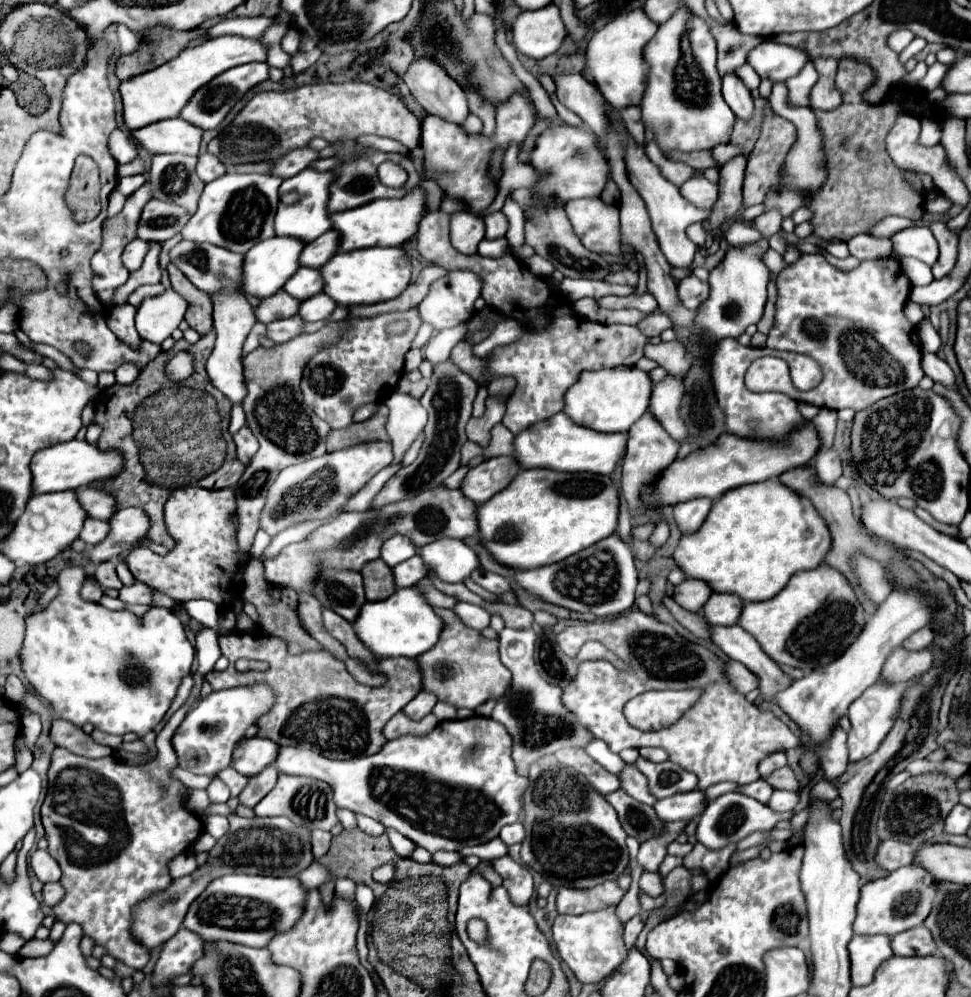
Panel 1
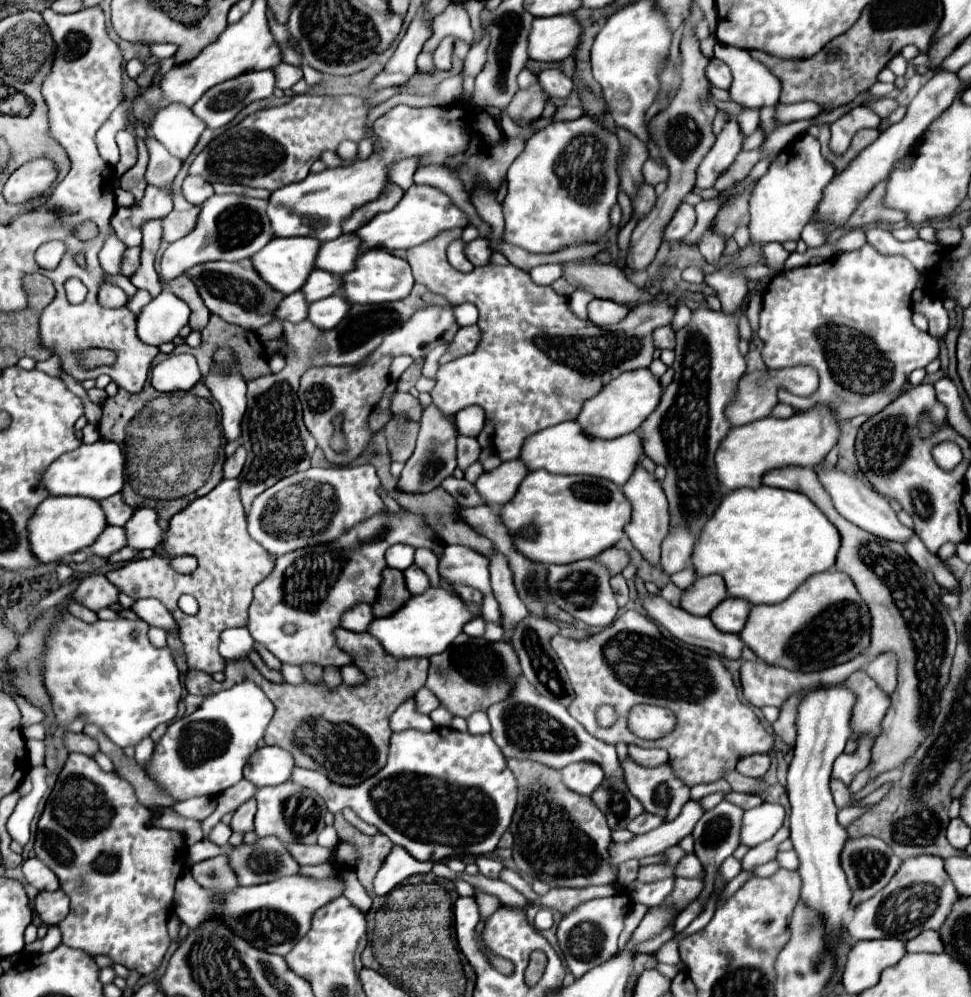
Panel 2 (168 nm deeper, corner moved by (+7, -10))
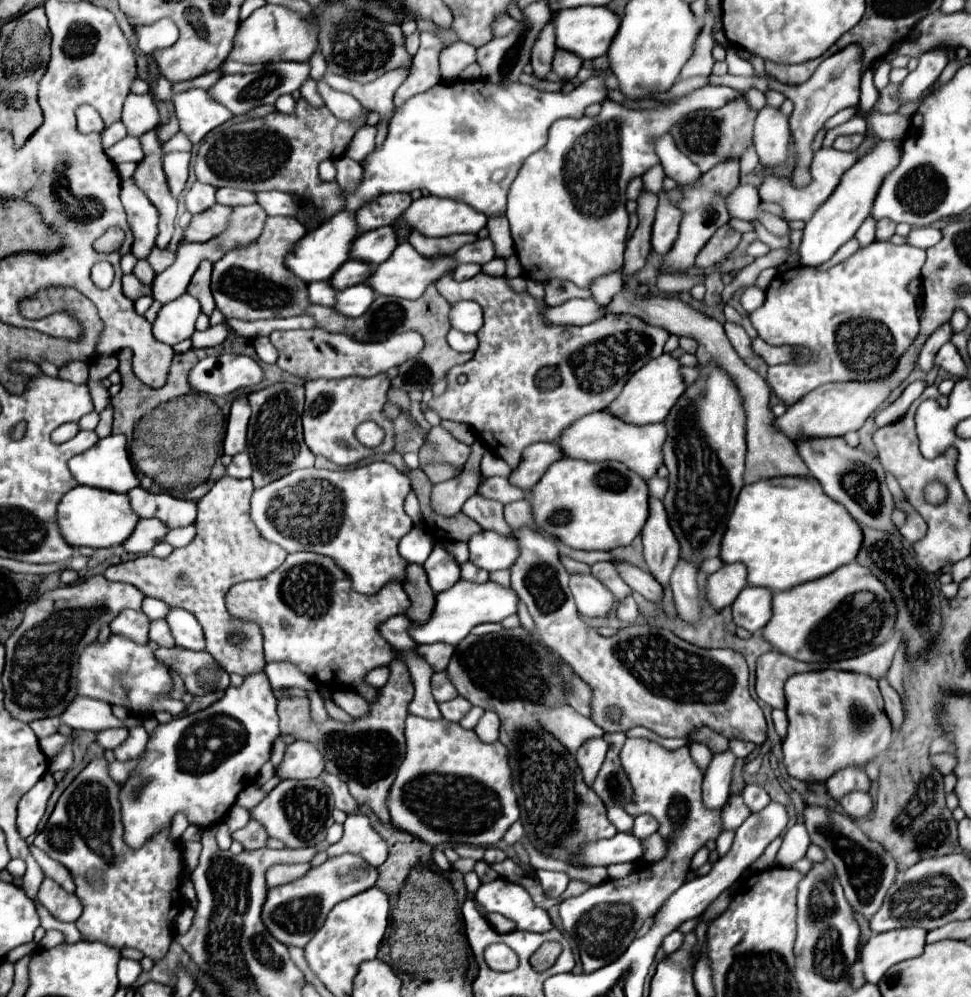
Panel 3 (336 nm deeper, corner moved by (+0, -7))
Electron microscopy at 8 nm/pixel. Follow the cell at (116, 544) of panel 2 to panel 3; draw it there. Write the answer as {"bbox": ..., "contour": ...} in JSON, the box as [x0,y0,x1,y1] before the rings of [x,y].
{"bbox":[121,519,167,555],"contour":[[[141,519],[133,529],[131,537],[121,543],[127,553],[147,555],[155,543],[159,543],[167,535],[167,525],[161,525],[157,519]]]}

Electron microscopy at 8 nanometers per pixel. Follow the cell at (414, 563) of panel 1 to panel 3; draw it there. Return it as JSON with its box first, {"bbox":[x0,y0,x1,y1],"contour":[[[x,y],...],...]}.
{"bbox":[423,547,459,593],"contour":[[[435,547],[429,559],[423,565],[429,585],[435,593],[441,593],[443,589],[449,589],[455,581],[459,581],[459,565],[455,559],[445,553],[443,547]]]}

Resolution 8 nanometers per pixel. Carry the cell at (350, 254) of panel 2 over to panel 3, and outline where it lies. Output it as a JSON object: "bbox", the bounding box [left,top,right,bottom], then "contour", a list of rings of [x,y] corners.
{"bbox":[349,227,397,265],"contour":[[[379,227],[373,231],[365,231],[353,239],[349,259],[379,265],[391,255],[395,245],[397,245],[395,227]]]}

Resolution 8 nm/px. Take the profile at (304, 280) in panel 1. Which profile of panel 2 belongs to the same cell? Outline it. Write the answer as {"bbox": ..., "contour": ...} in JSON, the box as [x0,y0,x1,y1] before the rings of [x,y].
{"bbox":[302,270,342,302],"contour":[[[314,270],[312,276],[308,278],[308,282],[304,284],[302,292],[306,294],[308,302],[316,302],[322,298],[328,298],[332,294],[338,294],[342,288],[342,276],[336,276],[332,272],[324,272],[324,270]]]}

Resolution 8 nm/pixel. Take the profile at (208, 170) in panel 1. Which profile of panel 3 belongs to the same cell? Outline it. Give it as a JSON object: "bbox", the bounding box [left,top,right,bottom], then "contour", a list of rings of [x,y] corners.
{"bbox":[185,181,217,215],"contour":[[[195,181],[185,197],[185,205],[193,215],[201,213],[203,209],[209,209],[211,205],[215,205],[215,193],[217,193],[217,189],[213,185]]]}

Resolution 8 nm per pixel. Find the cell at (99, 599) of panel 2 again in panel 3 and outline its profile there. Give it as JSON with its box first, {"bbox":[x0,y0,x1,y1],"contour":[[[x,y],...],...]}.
{"bbox":[1,575,145,723],"contour":[[[95,575],[83,583],[47,591],[33,601],[19,629],[5,643],[7,661],[1,681],[9,713],[23,723],[61,715],[77,695],[79,653],[97,639],[99,629],[111,623],[119,611],[141,609],[143,597],[145,595],[129,583],[113,583],[103,575]]]}

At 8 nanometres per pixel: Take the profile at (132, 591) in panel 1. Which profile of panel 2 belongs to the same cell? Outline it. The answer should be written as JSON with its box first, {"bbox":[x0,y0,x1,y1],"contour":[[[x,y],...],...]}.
{"bbox":[132,598,178,632],"contour":[[[146,598],[146,600],[138,600],[132,610],[138,614],[138,618],[142,618],[144,622],[148,622],[150,626],[158,626],[166,632],[178,632],[178,624],[174,620],[174,616],[168,612],[168,608],[164,608],[164,604],[160,604],[160,600],[154,598]]]}

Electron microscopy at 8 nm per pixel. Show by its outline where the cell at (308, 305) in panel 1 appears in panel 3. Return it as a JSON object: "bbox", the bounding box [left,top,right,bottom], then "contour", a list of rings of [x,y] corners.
{"bbox":[333,283,375,317],"contour":[[[359,283],[355,287],[339,291],[333,309],[345,317],[359,317],[363,315],[363,311],[369,309],[373,299],[375,299],[375,293],[371,293],[371,289],[367,289],[365,283]]]}

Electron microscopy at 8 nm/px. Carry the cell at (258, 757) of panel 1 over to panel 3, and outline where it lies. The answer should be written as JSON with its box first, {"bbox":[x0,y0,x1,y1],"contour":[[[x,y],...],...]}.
{"bbox":[275,741,323,781],"contour":[[[293,741],[279,767],[275,767],[275,775],[285,781],[285,779],[309,779],[309,777],[319,777],[323,771],[323,755],[315,745],[307,741]]]}

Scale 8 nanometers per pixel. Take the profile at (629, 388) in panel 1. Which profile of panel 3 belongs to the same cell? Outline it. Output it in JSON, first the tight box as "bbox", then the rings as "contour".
{"bbox":[607,353,685,425],"contour":[[[663,353],[657,359],[651,359],[645,367],[641,367],[623,387],[619,397],[607,407],[607,413],[615,415],[617,419],[631,423],[631,425],[649,425],[649,423],[661,423],[663,417],[667,417],[669,409],[675,405],[675,401],[681,397],[685,389],[685,383],[679,373],[679,361],[671,355]]]}

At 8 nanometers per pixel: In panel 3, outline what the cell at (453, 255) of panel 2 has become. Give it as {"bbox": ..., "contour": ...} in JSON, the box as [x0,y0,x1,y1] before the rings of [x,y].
{"bbox":[453,263,481,281],"contour":[[[461,263],[461,265],[455,267],[453,277],[455,277],[457,281],[463,281],[463,279],[471,279],[471,277],[477,275],[479,271],[481,271],[481,267],[475,265],[475,263]]]}

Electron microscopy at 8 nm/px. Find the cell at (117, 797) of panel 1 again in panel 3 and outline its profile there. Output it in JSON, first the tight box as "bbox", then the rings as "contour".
{"bbox":[35,757,185,963],"contour":[[[103,757],[93,759],[59,797],[49,823],[35,837],[35,847],[43,849],[51,859],[59,861],[73,875],[73,881],[77,885],[75,893],[85,907],[83,915],[75,921],[77,929],[83,935],[83,941],[99,941],[115,949],[133,947],[139,949],[145,957],[153,959],[153,963],[159,963],[169,951],[175,933],[173,919],[181,911],[181,903],[177,903],[179,881],[185,869],[181,861],[181,849],[175,841],[171,841],[169,827],[159,829],[139,849],[131,849],[123,839],[119,789],[121,785],[109,775],[109,763]]]}

